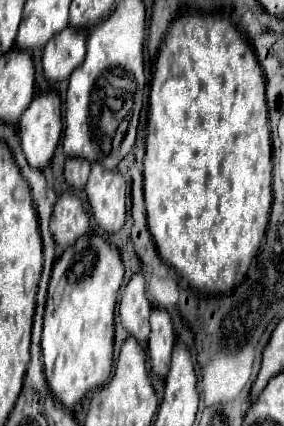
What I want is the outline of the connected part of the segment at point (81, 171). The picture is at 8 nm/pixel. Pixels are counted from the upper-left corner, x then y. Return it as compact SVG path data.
M76 157L66 159L66 167L64 167L66 183L74 189L84 189L90 175L90 165L92 163L88 163L86 159L76 159Z

